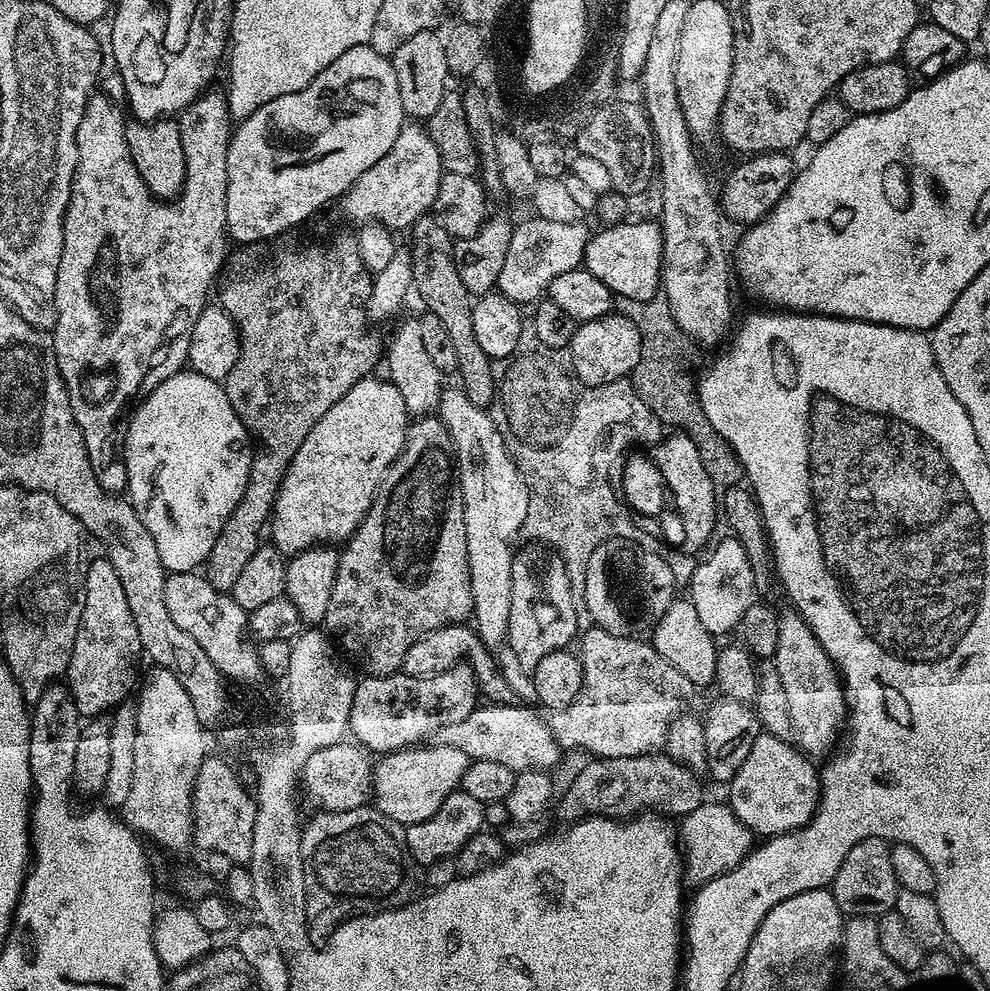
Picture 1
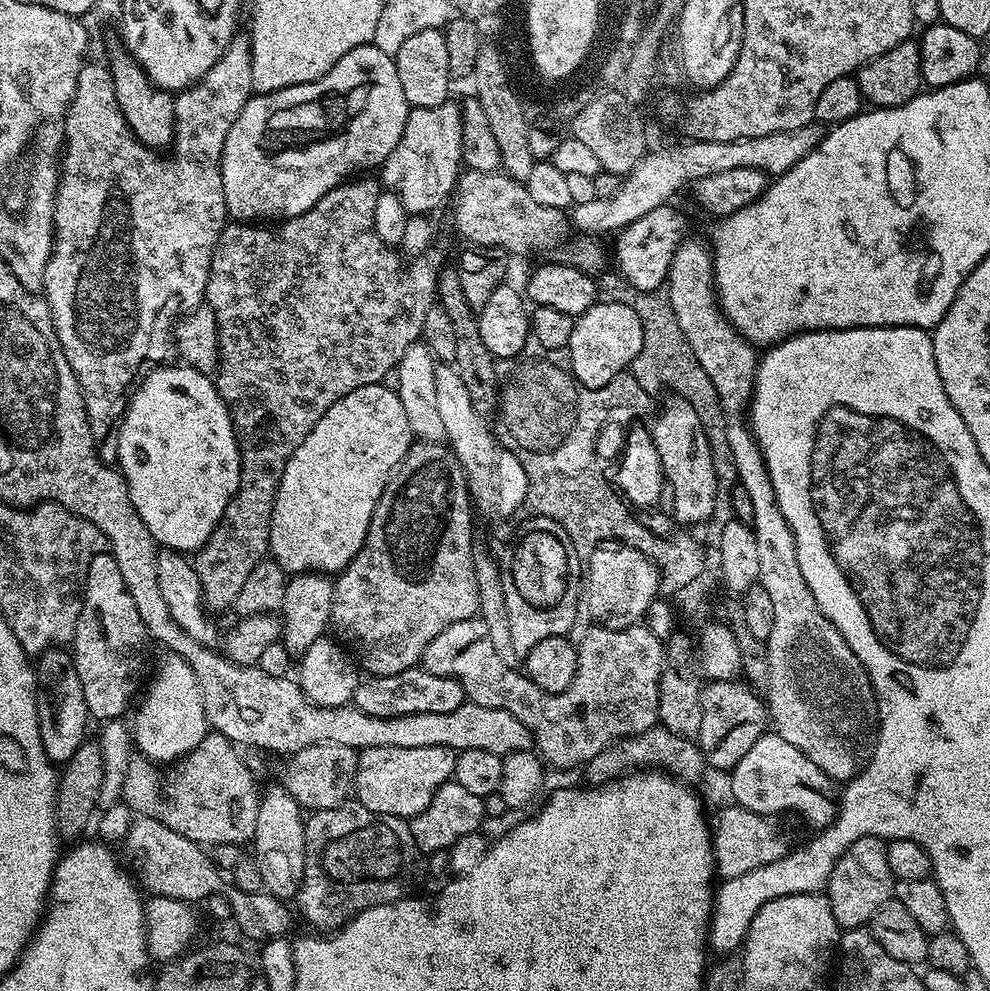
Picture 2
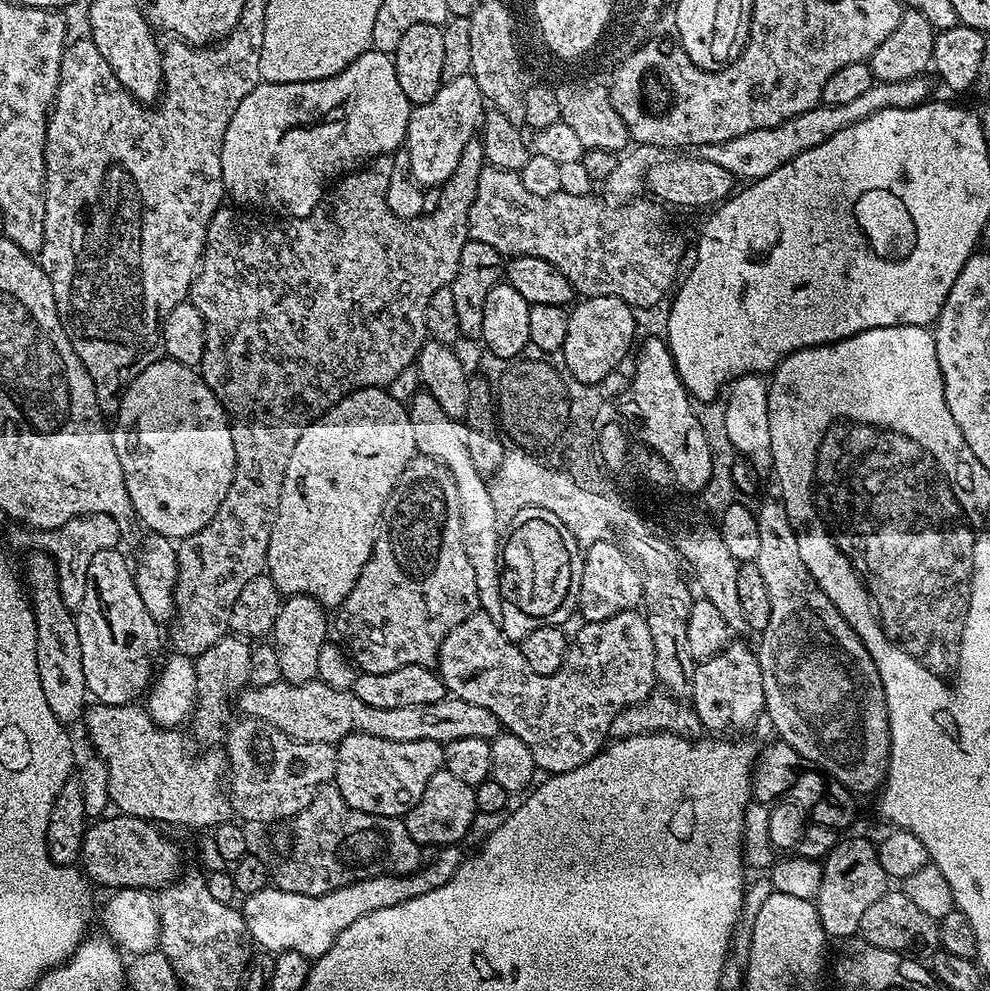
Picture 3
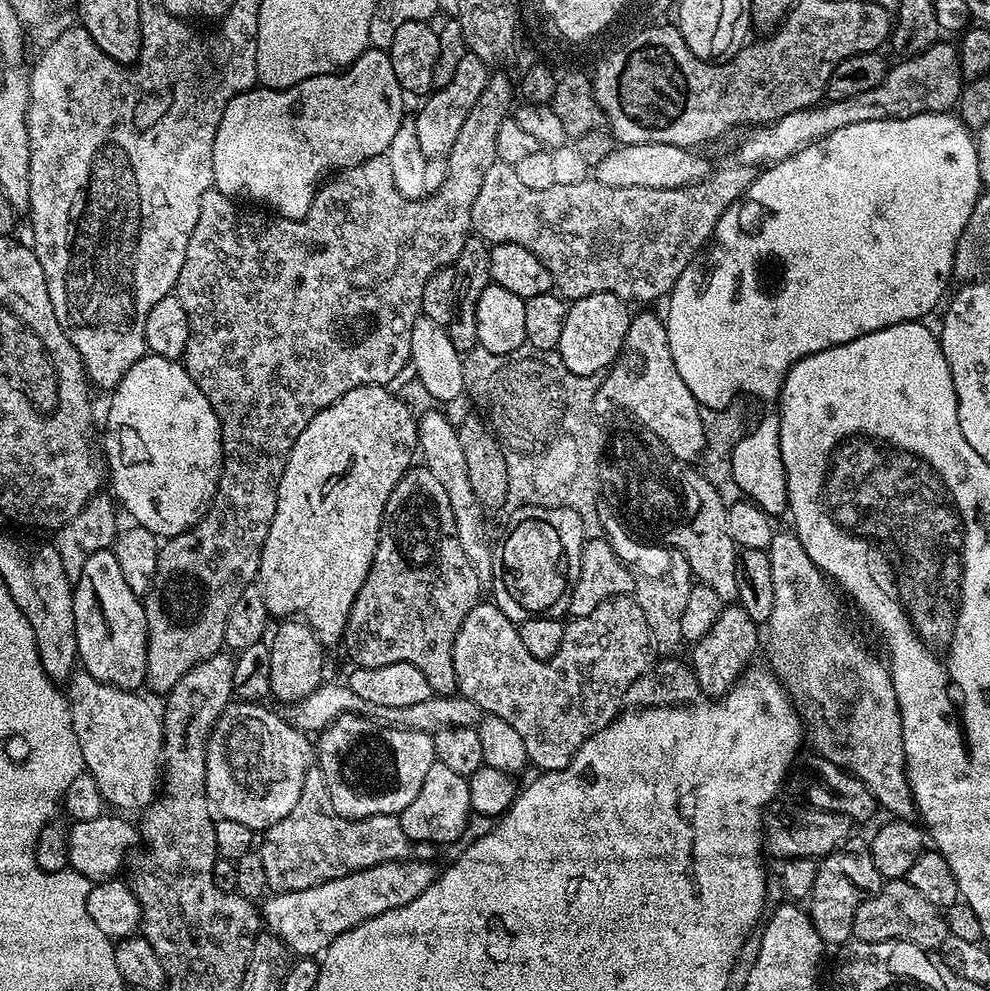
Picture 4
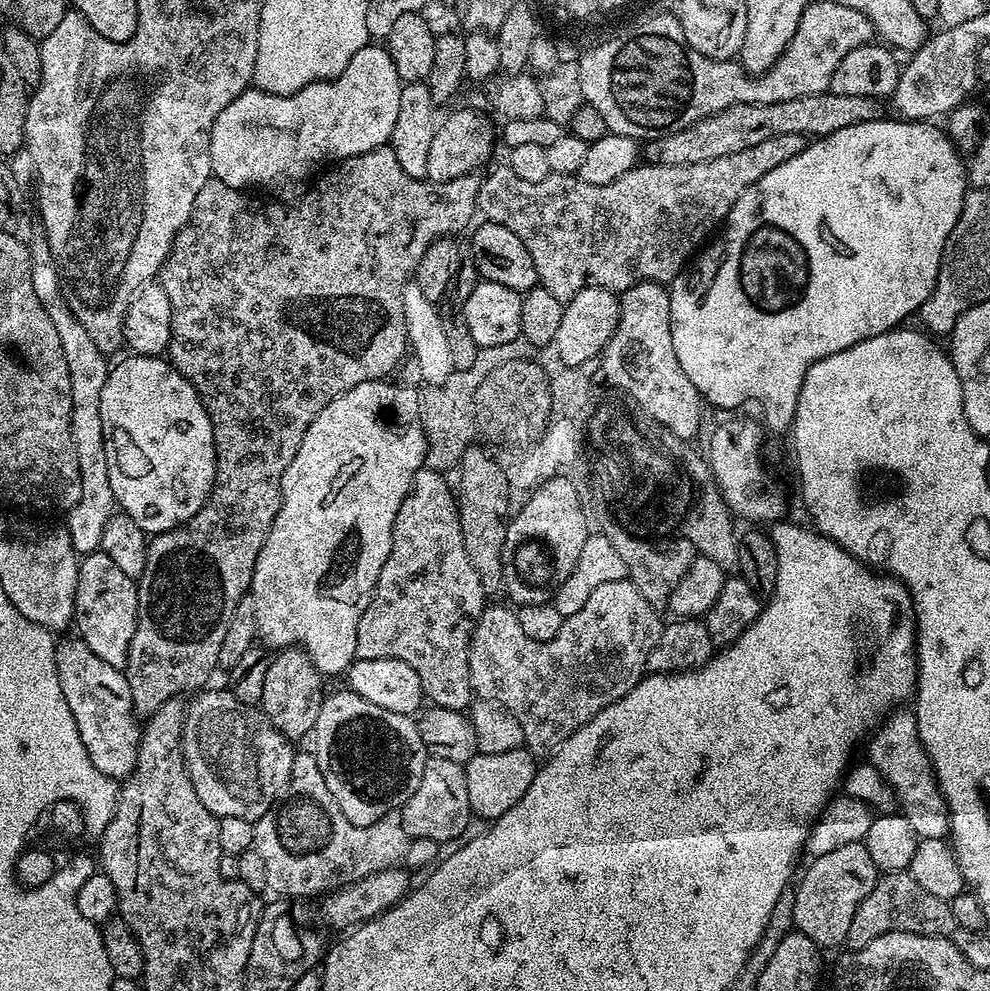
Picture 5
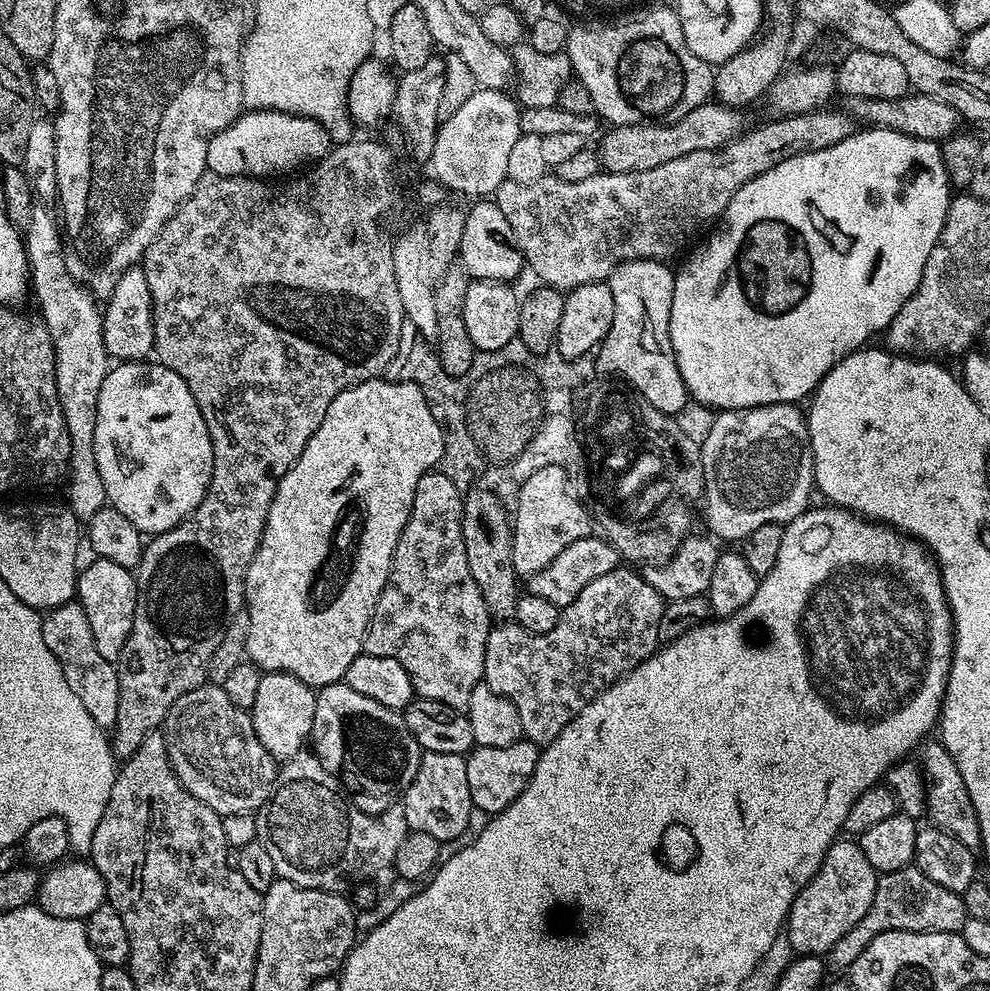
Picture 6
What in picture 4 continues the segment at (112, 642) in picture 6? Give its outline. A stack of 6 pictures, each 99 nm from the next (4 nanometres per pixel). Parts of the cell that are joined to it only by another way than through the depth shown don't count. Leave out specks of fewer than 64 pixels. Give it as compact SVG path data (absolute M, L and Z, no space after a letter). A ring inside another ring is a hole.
M98 550L98 554L90 554L86 566L82 566L82 574L75 580L72 589L72 605L74 606L74 630L76 631L76 655L83 671L88 672L96 680L104 684L113 684L116 688L129 690L143 689L146 684L146 650L148 649L148 627L146 626L146 610L141 597L130 590L126 578L122 578L122 566L118 566L115 551Z

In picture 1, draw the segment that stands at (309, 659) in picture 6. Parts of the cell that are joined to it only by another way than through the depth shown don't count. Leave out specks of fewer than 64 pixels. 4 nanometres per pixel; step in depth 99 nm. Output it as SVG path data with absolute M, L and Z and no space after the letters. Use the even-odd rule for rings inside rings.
M365 378L359 380L354 387L350 390L346 390L346 394L342 394L342 398L338 398L338 402L334 402L334 406L330 406L330 410L326 410L326 414L322 414L322 418L318 418L318 422L312 429L310 430L310 434L306 434L306 438L302 442L302 446L298 446L298 450L294 454L294 458L288 464L288 469L286 470L286 474L282 478L282 482L280 483L280 488L276 492L276 501L272 503L272 511L270 513L270 532L272 528L272 540L270 540L271 547L275 548L277 552L281 554L295 554L297 552L305 552L308 548L314 548L317 546L327 545L329 542L336 542L332 540L340 540L339 542L347 541L351 536L356 533L356 527L364 521L365 514L370 510L370 506L372 505L372 499L376 497L376 492L380 488L380 484L384 480L384 476L388 473L388 467L396 461L396 459L400 456L400 451L404 449L404 442L408 439L408 430L410 427L410 417L408 411L406 410L406 406L402 402L402 394L398 394L398 390L392 384L392 381L387 378L381 378L381 380L376 380L377 378Z

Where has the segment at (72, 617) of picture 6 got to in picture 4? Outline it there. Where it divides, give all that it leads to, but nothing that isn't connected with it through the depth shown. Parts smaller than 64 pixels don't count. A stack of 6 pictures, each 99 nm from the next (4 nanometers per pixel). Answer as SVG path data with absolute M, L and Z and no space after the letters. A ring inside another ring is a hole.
M76 670L73 671L70 679L66 684L66 695L68 698L68 709L72 715L72 725L74 726L74 734L76 735L75 740L78 742L80 747L80 759L82 761L83 767L91 774L94 778L94 782L98 782L98 790L102 794L105 805L114 807L116 810L124 810L120 808L137 808L137 810L143 810L156 799L158 795L158 785L162 780L162 761L164 759L164 721L162 719L161 713L156 712L147 704L146 701L140 697L135 691L129 690L127 688L116 688L113 684L104 684L101 680L96 680L86 671Z

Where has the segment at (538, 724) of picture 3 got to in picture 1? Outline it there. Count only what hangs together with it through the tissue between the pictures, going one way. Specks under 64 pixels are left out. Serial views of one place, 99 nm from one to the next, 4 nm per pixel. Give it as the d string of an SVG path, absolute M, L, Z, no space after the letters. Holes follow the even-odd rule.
M450 624L424 635L407 651L402 670L408 676L433 676L434 673L445 672L453 665L464 661L471 664L472 671L476 674L479 691L483 695L485 692L488 695L485 697L489 701L508 702L513 699L512 690L506 682L506 678L501 674L493 653L485 648L475 631L464 624ZM592 626L579 641L578 655L582 662L582 682L580 693L570 702L570 706L557 708L547 717L548 729L552 737L560 744L561 749L581 748L592 752L593 757L622 758L623 756L640 756L644 752L655 752L663 749L668 739L668 727L681 715L680 684L682 677L674 665L653 647L651 643L643 644L640 638L615 636L606 630Z

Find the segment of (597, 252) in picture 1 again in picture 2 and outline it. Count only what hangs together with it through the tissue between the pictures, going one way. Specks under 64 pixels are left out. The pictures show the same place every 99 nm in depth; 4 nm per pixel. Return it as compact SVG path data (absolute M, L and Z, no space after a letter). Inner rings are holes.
M671 203L658 206L650 210L650 214L642 214L642 218L630 222L615 233L615 271L622 277L623 283L635 291L649 292L654 286L663 285L667 281L668 267L674 258L676 247L686 236L684 216L678 209L672 207Z

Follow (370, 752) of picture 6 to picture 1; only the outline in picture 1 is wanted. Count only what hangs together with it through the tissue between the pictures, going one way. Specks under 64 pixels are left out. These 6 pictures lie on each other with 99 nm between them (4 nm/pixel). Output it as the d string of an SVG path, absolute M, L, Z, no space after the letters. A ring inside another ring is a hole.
M435 742L425 743L423 746L413 746L410 748L400 748L396 752L385 752L379 757L380 760L371 765L370 768L370 796L374 801L374 807L386 818L394 818L394 822L402 825L417 824L426 822L442 802L451 792L457 791L460 786L462 774L466 774L466 766L470 763L466 754L462 750L454 750L454 746L442 746Z

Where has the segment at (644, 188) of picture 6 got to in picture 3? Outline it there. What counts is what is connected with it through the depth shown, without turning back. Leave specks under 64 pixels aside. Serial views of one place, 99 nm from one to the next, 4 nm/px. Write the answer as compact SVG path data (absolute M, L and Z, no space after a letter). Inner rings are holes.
M486 166L480 172L478 190L468 211L468 235L478 242L486 242L486 246L494 246L494 250L509 257L533 256L550 262L550 266L557 268L570 282L573 293L581 297L622 298L622 302L639 310L652 307L669 295L677 279L676 271L680 268L680 259L684 256L683 238L672 236L667 222L664 221L665 205L652 198L640 199L609 202L607 199L599 200L596 194L583 196L562 191L539 196L530 194L530 190L522 186L519 172L507 172L501 168Z

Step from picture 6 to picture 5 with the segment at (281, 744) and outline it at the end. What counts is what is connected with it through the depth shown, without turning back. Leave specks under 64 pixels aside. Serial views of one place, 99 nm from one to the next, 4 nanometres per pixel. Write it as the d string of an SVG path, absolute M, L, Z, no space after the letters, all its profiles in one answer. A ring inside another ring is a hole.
M285 648L277 651L268 661L266 682L262 685L262 698L259 707L268 721L285 738L299 742L304 735L311 733L318 722L318 710L326 695L325 677L314 666L302 648Z

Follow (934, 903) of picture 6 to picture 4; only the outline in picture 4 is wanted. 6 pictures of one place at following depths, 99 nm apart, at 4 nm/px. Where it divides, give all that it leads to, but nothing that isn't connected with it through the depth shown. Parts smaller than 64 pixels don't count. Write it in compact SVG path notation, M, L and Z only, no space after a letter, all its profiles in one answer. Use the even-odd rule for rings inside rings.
M907 878L884 880L873 896L860 903L854 914L852 935L862 942L905 940L925 950L940 949L942 942L946 942L949 936L943 911L918 890L914 890Z

